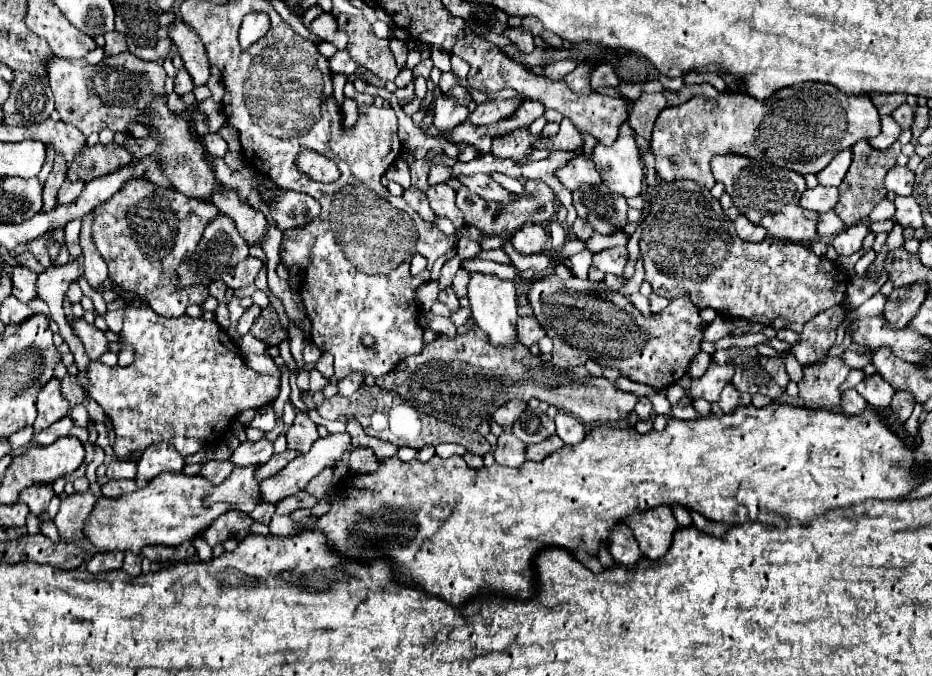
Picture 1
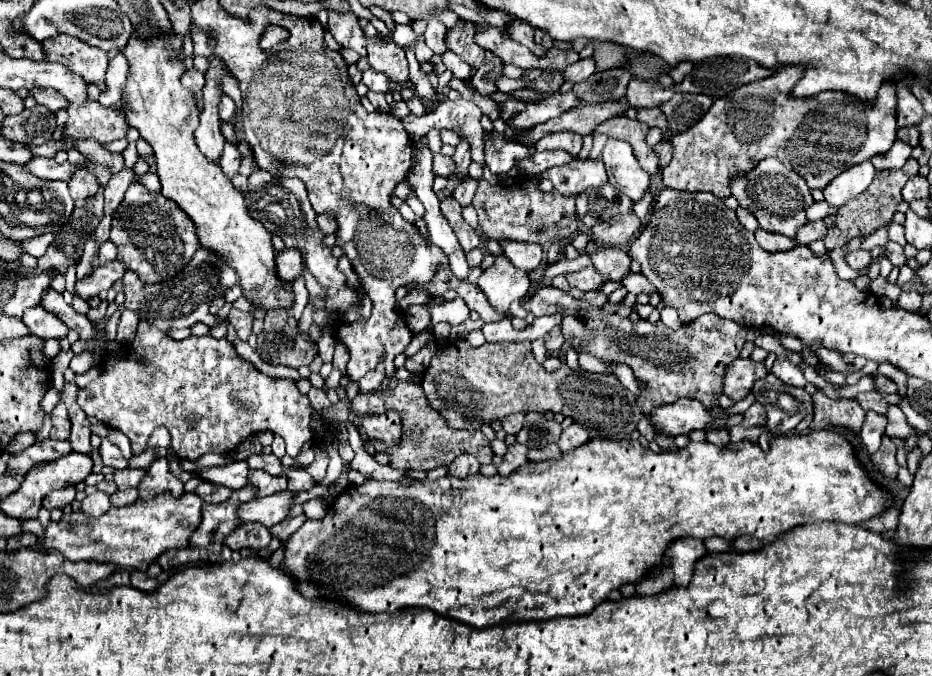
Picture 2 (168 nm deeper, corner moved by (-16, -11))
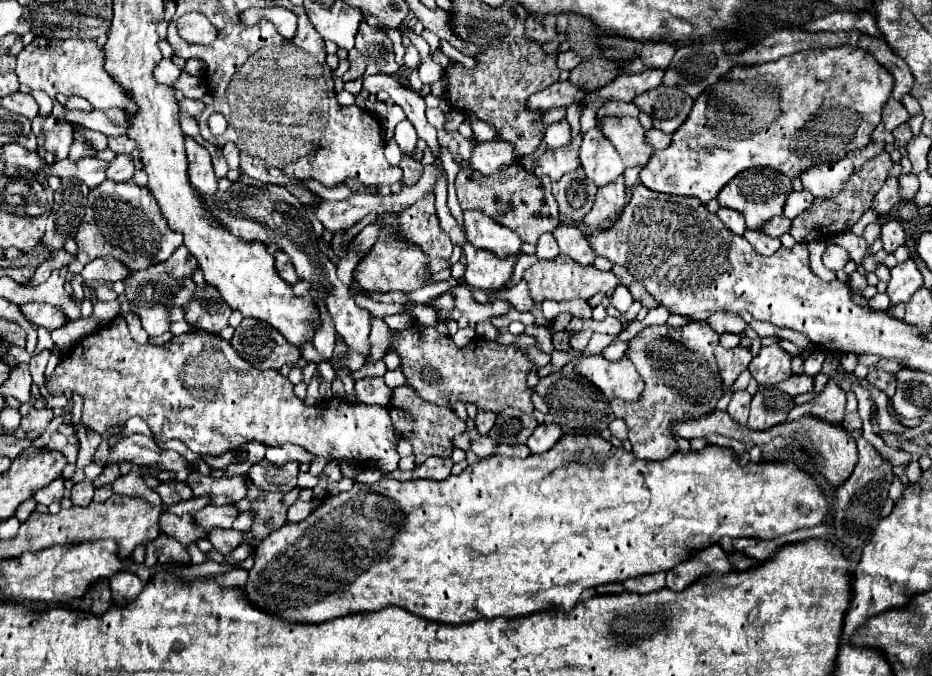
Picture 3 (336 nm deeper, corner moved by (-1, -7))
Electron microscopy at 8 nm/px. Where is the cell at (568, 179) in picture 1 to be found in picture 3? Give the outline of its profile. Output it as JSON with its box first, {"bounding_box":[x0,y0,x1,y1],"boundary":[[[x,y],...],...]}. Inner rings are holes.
{"bounding_box":[533,136,581,180],"boundary":[[[575,136],[563,148],[547,148],[535,162],[533,172],[537,176],[549,176],[551,180],[559,180],[565,172],[573,172],[579,166],[577,148],[581,144],[581,136]]]}

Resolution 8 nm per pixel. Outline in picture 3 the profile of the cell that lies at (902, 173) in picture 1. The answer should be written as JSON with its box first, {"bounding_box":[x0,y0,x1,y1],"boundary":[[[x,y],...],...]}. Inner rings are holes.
{"bounding_box":[871,178,899,218],"boundary":[[[887,178],[881,190],[875,194],[871,210],[879,216],[885,218],[891,214],[891,210],[899,204],[899,180],[897,178]]]}

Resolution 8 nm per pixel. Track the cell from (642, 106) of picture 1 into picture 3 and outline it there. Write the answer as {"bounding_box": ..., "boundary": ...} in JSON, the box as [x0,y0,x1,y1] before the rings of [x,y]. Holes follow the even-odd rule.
{"bounding_box":[595,102,639,122],"boundary":[[[609,102],[597,110],[595,118],[599,122],[603,118],[623,116],[623,114],[627,114],[627,116],[639,116],[639,110],[637,110],[637,106],[633,102]]]}

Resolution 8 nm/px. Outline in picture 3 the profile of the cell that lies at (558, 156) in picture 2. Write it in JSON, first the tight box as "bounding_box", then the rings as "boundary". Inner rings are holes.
{"bounding_box":[469,140,519,174],"boundary":[[[491,140],[479,142],[469,158],[469,166],[481,174],[493,174],[497,168],[505,168],[505,164],[517,164],[519,160],[509,152],[509,144]]]}

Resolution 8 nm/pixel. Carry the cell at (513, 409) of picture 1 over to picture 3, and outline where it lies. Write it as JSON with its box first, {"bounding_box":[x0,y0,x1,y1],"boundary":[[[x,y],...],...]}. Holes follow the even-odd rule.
{"bounding_box":[473,410,497,434],"boundary":[[[479,410],[477,416],[475,416],[475,420],[473,420],[477,432],[479,432],[479,434],[487,434],[487,432],[493,428],[495,418],[497,418],[497,414],[493,414],[493,412],[489,412],[489,410]]]}

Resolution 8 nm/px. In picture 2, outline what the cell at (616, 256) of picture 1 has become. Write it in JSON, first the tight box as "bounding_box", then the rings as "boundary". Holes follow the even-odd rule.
{"bounding_box":[592,248,632,282],"boundary":[[[602,248],[592,254],[592,262],[608,282],[620,282],[630,272],[632,258],[624,248]]]}

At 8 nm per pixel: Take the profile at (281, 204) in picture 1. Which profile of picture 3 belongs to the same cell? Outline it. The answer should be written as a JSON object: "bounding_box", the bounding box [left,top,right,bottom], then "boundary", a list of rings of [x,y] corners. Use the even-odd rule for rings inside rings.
{"bounding_box":[315,164,437,234],"boundary":[[[433,164],[425,166],[425,172],[421,176],[421,180],[413,186],[403,186],[401,192],[397,194],[389,194],[389,196],[371,196],[371,194],[351,194],[347,200],[341,200],[341,202],[327,202],[323,200],[319,206],[315,206],[315,214],[317,218],[321,220],[321,224],[325,226],[325,230],[329,230],[331,234],[335,232],[341,232],[341,230],[349,230],[353,224],[361,222],[367,214],[383,214],[383,212],[401,212],[401,208],[417,202],[421,196],[433,192],[433,184],[437,180],[437,168]]]}

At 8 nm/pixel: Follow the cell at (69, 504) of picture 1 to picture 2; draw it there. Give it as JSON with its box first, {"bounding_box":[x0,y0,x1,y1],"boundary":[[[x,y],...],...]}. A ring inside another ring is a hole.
{"bounding_box":[80,492,112,518],"boundary":[[[94,492],[82,500],[80,512],[84,512],[90,518],[96,518],[96,516],[102,516],[104,512],[108,512],[110,506],[112,506],[110,496],[106,492]]]}

